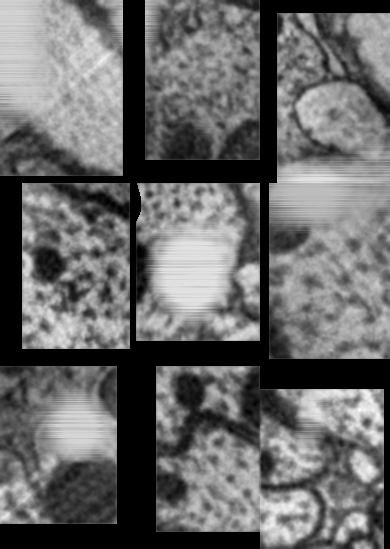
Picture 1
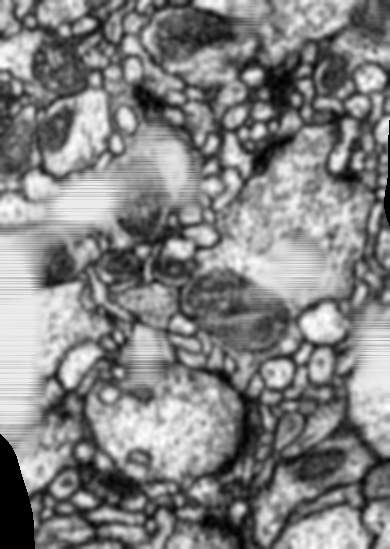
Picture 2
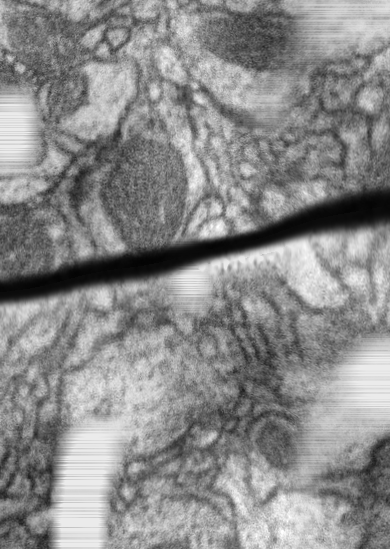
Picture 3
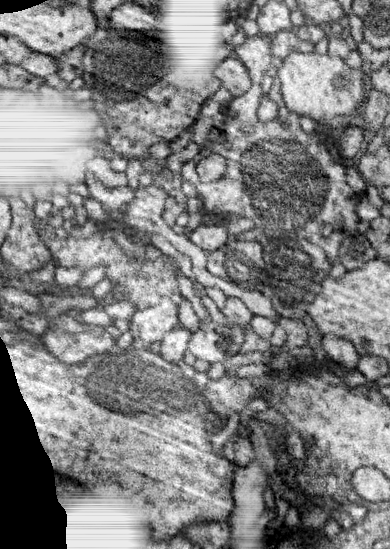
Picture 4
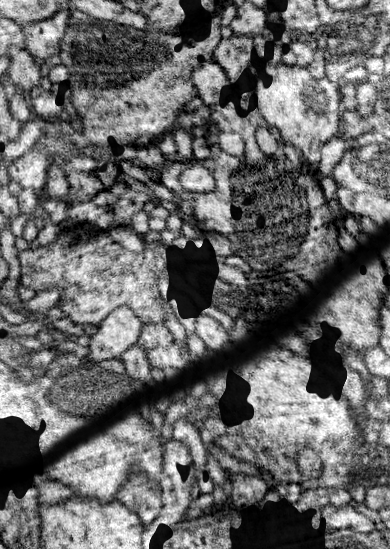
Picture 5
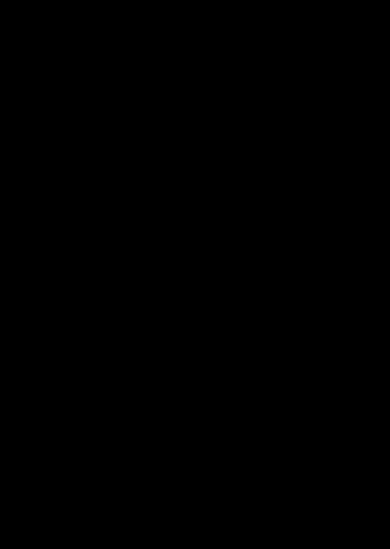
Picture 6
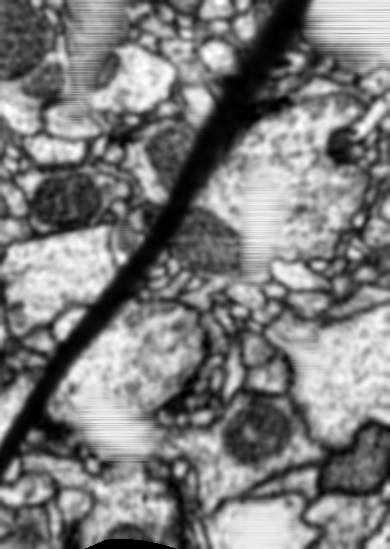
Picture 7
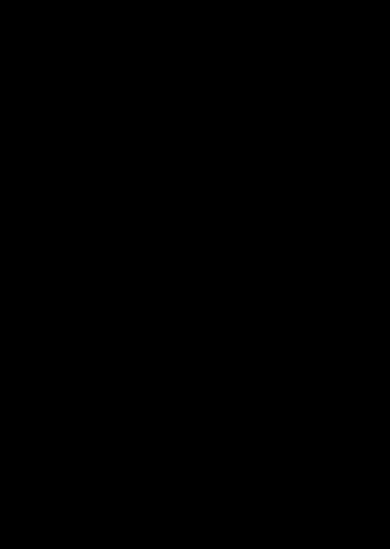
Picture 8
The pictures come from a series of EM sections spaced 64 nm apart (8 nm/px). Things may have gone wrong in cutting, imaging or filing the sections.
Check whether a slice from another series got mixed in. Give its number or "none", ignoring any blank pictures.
1

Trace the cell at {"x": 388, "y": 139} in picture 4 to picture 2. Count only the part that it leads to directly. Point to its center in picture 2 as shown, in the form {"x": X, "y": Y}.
{"x": 36, "y": 185}

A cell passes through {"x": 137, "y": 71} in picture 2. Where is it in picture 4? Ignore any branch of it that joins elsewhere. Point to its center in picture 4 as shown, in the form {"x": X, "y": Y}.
{"x": 233, "y": 77}

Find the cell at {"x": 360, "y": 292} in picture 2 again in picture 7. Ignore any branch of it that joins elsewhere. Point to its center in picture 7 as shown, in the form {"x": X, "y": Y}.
{"x": 338, "y": 266}

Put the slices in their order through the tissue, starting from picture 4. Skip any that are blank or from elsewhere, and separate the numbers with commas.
4, 5, 3, 7, 2

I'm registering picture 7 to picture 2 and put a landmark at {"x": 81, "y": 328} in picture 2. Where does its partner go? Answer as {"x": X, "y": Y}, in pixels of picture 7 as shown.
{"x": 100, "y": 280}

